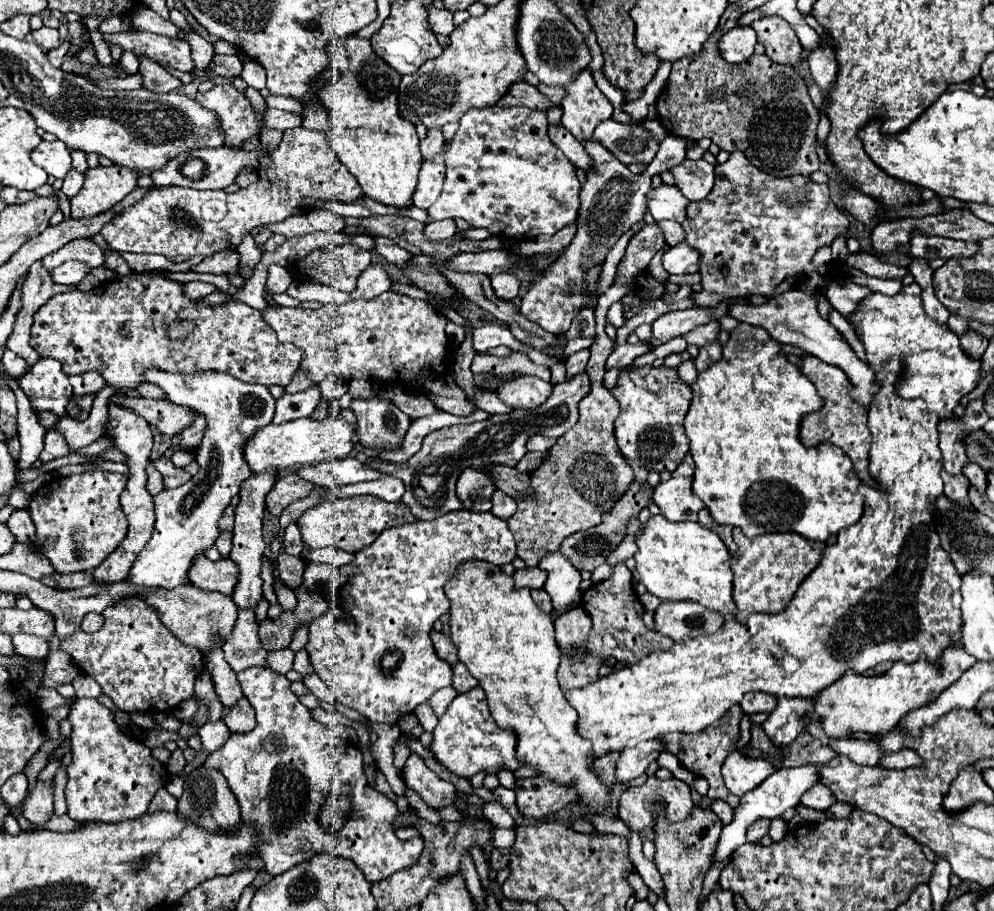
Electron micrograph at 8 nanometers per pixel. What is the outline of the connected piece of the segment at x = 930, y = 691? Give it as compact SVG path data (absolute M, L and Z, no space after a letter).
M958 646L946 648L936 664L928 662L922 656L916 664L894 664L886 674L872 678L856 672L846 672L836 684L824 688L820 696L814 696L816 704L812 706L812 712L804 716L804 728L808 728L812 722L818 722L828 738L850 738L856 732L888 732L906 712L932 702L942 690L954 684L974 664L976 658L970 656L962 646Z

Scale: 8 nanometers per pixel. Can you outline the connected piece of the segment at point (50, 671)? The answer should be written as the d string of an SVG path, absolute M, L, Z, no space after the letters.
M52 636L50 638L50 654L46 658L46 670L44 670L44 678L42 678L42 686L44 688L58 688L62 684L70 684L76 674L78 674L78 668L72 660L72 656L64 654L58 646L58 638Z

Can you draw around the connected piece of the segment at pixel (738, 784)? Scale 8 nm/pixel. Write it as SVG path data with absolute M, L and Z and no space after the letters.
M736 750L728 754L728 760L722 766L722 776L728 790L736 796L742 796L762 784L774 770L776 766L770 760L750 758L742 750Z

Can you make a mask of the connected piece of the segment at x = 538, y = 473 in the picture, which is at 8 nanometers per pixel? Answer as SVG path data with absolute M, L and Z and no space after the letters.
M612 284L600 298L594 310L596 314L596 340L590 346L590 360L586 374L590 376L592 388L588 396L580 400L580 418L572 430L558 438L558 442L550 448L548 458L530 472L530 488L532 494L518 500L516 514L508 520L510 530L514 532L518 558L526 562L526 566L536 566L548 552L556 552L560 542L588 528L594 528L604 520L604 516L616 506L616 500L628 492L634 482L632 466L626 462L622 452L618 452L614 422L620 414L618 400L612 396L608 388L604 388L604 372L606 358L614 349L615 341L606 336L606 312L618 302L628 288L624 284Z

